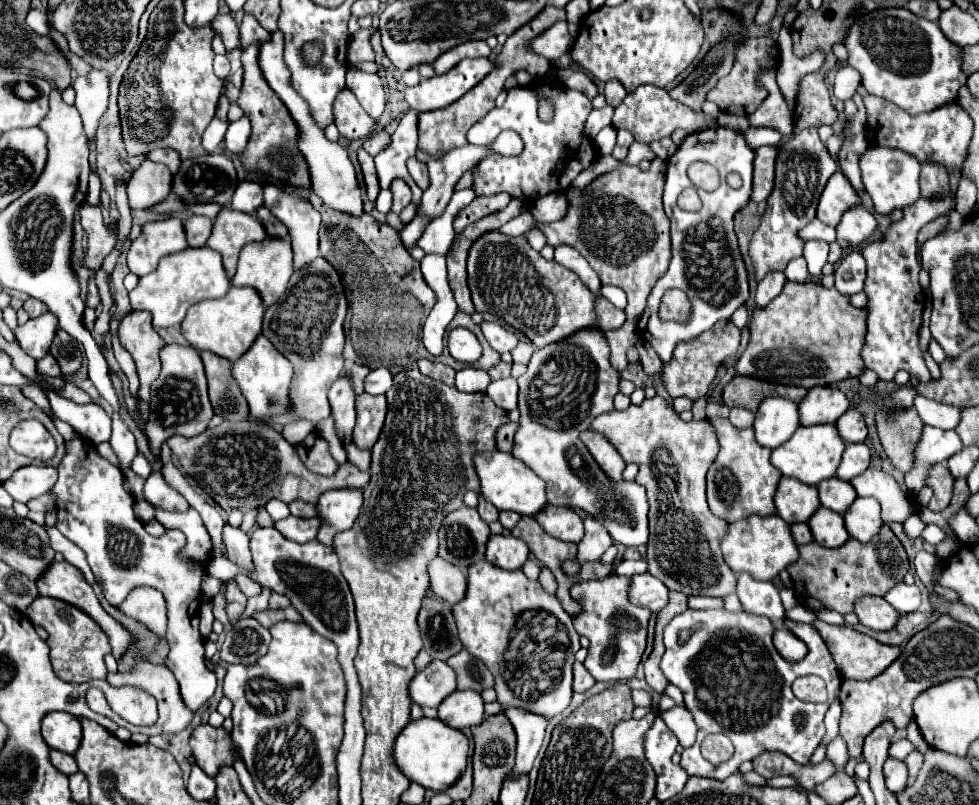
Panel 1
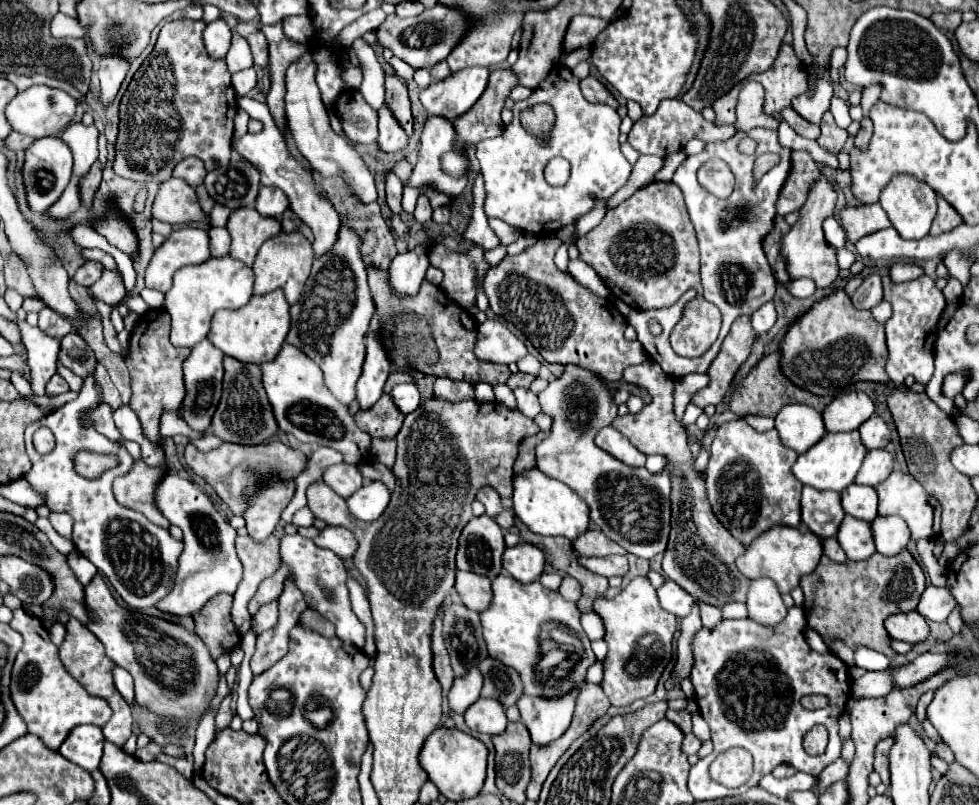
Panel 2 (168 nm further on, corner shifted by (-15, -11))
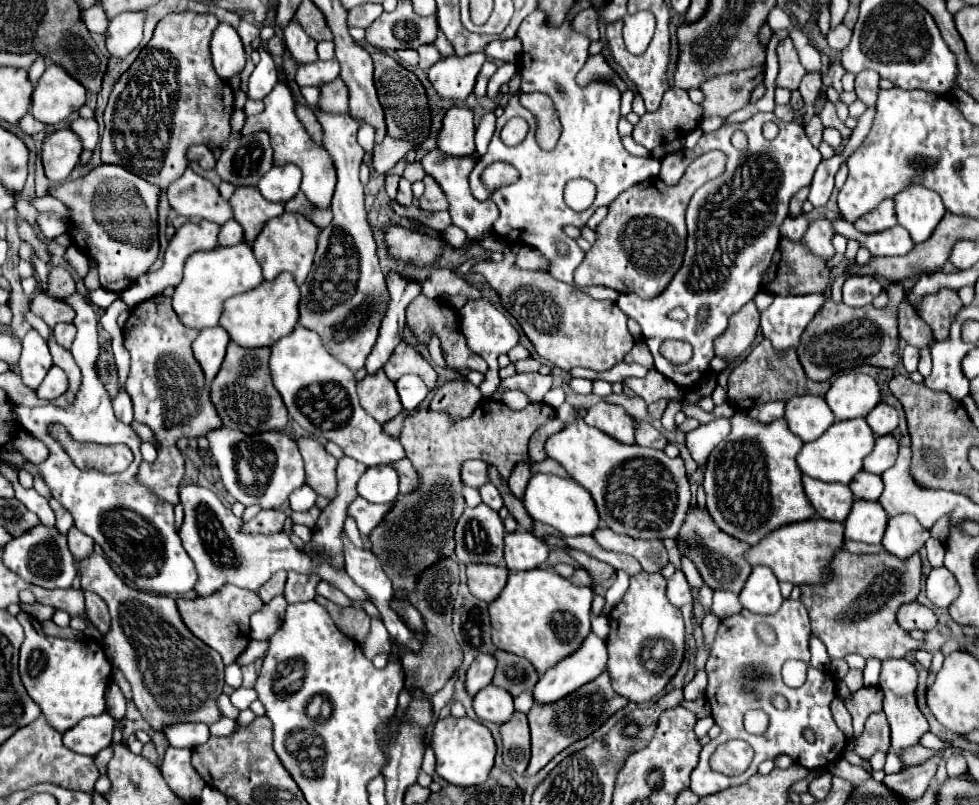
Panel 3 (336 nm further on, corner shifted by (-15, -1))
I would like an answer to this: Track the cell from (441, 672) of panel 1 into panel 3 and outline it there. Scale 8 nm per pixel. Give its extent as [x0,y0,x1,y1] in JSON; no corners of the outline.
[464,653,496,697]

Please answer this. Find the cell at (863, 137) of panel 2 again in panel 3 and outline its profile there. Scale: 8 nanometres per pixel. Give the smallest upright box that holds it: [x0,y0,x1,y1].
[856,71,880,107]

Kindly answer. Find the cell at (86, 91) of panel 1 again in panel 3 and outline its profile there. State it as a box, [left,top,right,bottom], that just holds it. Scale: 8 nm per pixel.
[106,13,144,57]

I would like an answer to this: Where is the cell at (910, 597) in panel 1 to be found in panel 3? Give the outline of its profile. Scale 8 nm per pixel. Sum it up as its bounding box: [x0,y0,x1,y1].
[926,567,960,609]

